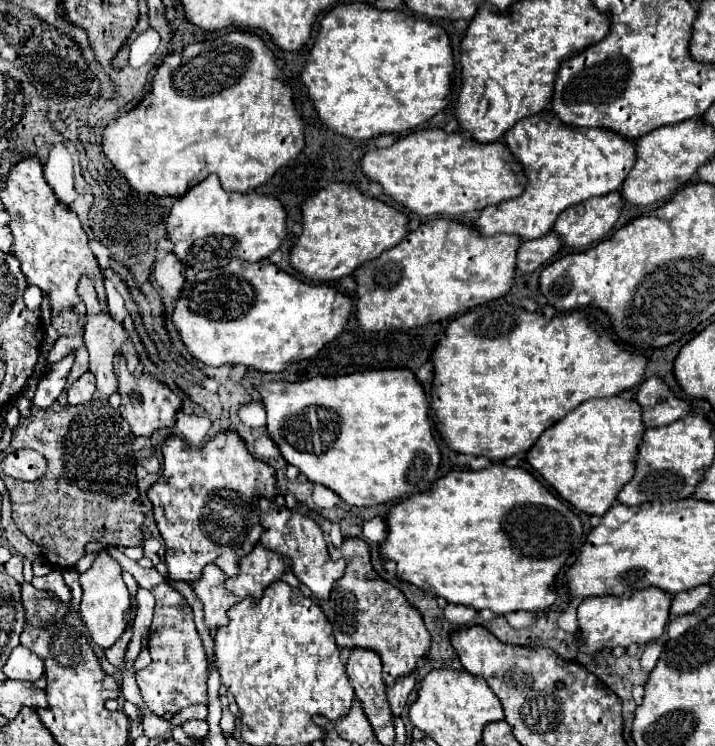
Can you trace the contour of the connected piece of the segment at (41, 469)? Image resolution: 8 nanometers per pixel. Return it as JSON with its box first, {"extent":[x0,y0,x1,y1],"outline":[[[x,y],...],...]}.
{"extent":[1,448,47,482],"outline":[[[23,448],[23,450],[15,450],[9,456],[5,456],[1,468],[3,468],[5,474],[9,474],[13,478],[35,482],[45,474],[47,460],[37,450]]]}

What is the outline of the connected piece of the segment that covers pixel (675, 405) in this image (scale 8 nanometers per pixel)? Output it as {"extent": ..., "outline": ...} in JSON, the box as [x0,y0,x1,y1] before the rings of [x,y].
{"extent":[637,376,691,428],"outline":[[[651,376],[641,384],[637,402],[643,406],[643,424],[647,428],[667,426],[691,412],[691,402],[675,396],[659,376]]]}

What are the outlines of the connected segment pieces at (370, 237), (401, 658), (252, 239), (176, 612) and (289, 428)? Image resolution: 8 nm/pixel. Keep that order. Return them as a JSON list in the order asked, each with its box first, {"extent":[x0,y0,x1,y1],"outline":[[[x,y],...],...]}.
[{"extent":[291,182,409,282],"outline":[[[333,182],[307,198],[301,206],[303,232],[291,250],[291,264],[311,282],[333,282],[353,274],[367,260],[375,260],[409,234],[409,218],[397,208],[365,196],[351,184]]]},{"extent":[321,538,431,686],"outline":[[[345,538],[339,548],[329,544],[329,554],[335,560],[343,558],[347,562],[345,574],[335,580],[329,600],[321,602],[321,608],[333,626],[335,640],[345,648],[363,646],[375,650],[383,660],[383,680],[387,686],[391,686],[395,678],[415,670],[417,660],[425,656],[431,646],[431,636],[423,624],[423,618],[399,588],[375,572],[369,544],[365,540]]]},{"extent":[167,174,287,270],"outline":[[[211,174],[177,200],[167,218],[167,234],[175,244],[173,252],[195,270],[223,268],[235,258],[265,260],[287,238],[287,212],[275,196],[223,190],[219,178]]]},{"extent":[137,582,207,716],"outline":[[[165,582],[151,588],[151,594],[157,600],[147,644],[153,662],[137,672],[137,686],[149,710],[161,716],[165,712],[175,714],[187,706],[207,702],[207,654],[197,634],[193,610],[187,600]]]},{"extent":[259,368,441,506],"outline":[[[387,368],[387,370],[369,370],[369,372],[357,372],[349,376],[337,376],[337,378],[311,378],[305,382],[267,382],[259,386],[259,392],[263,396],[263,404],[267,410],[267,430],[271,438],[277,442],[283,458],[297,466],[301,474],[305,474],[311,482],[325,484],[333,492],[337,492],[347,504],[351,506],[377,506],[377,504],[387,504],[399,498],[405,498],[415,492],[427,492],[435,484],[435,472],[441,466],[441,450],[437,448],[435,436],[429,428],[429,400],[425,394],[425,388],[421,382],[415,378],[413,370],[407,368]]]}]

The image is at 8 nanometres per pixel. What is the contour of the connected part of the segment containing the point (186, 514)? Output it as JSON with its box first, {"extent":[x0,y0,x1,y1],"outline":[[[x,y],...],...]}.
{"extent":[147,430,275,584],"outline":[[[225,430],[215,434],[203,448],[193,448],[183,442],[179,436],[167,436],[163,442],[163,474],[157,484],[151,484],[147,490],[149,500],[153,502],[155,524],[165,540],[165,564],[173,580],[183,580],[195,584],[201,576],[205,564],[217,564],[227,576],[237,574],[237,562],[247,556],[253,546],[259,542],[261,524],[259,524],[259,498],[261,494],[275,492],[275,470],[257,460],[249,450],[245,440],[237,432]]]}

